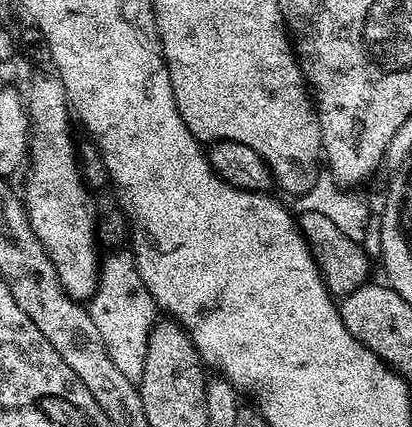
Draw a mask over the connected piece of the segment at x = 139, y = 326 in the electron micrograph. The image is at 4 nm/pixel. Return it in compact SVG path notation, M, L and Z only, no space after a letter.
M131 251L116 252L113 256L103 257L100 281L91 298L90 311L94 326L98 326L98 334L102 334L102 342L106 342L106 350L114 361L114 366L118 366L118 370L122 370L126 378L133 382L139 381L146 366L152 330L158 324L158 309L142 282L142 274L138 274L136 258Z

